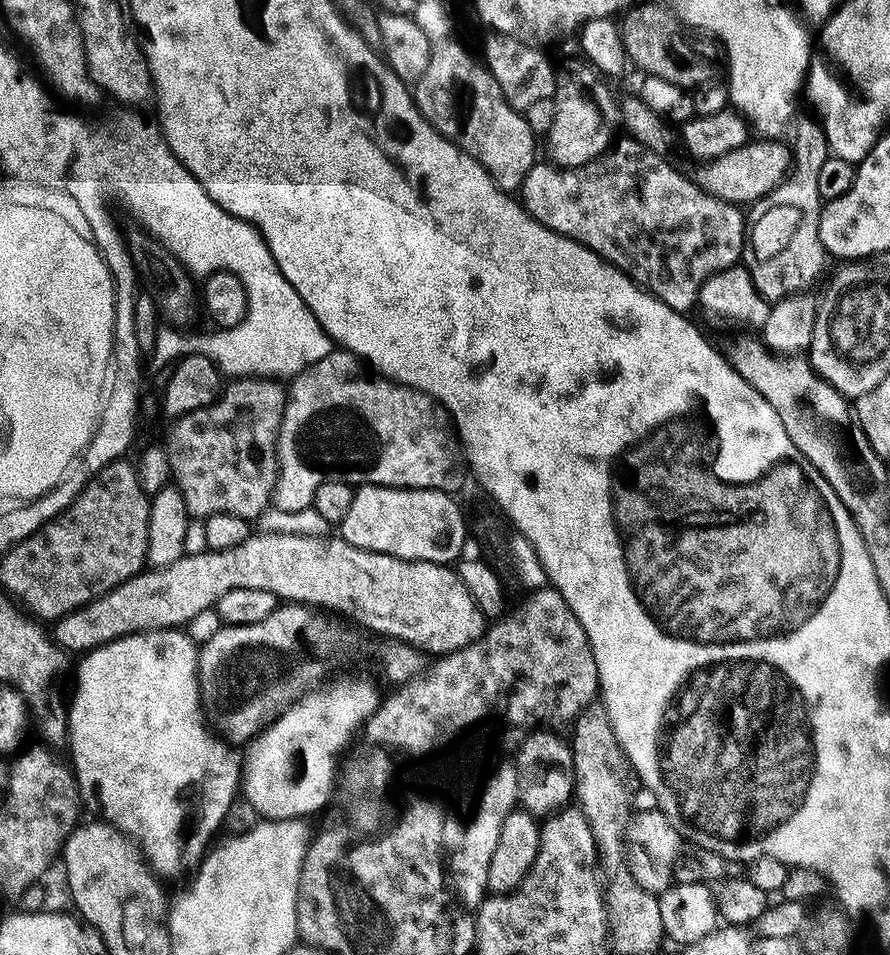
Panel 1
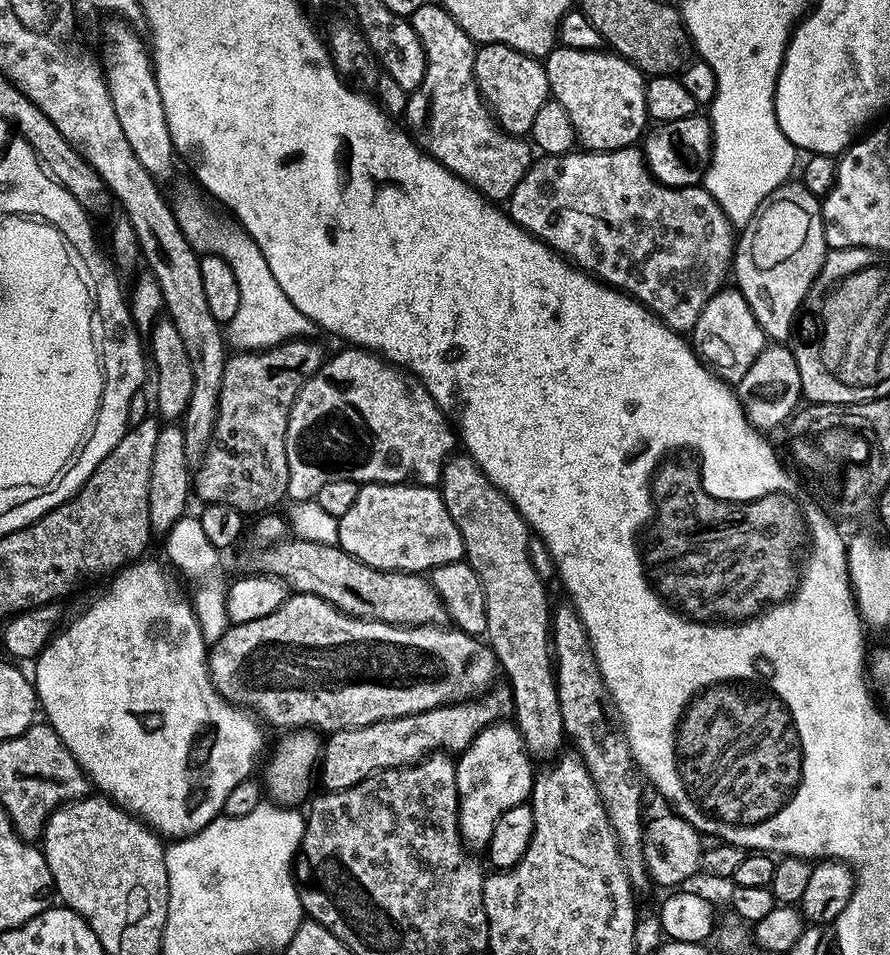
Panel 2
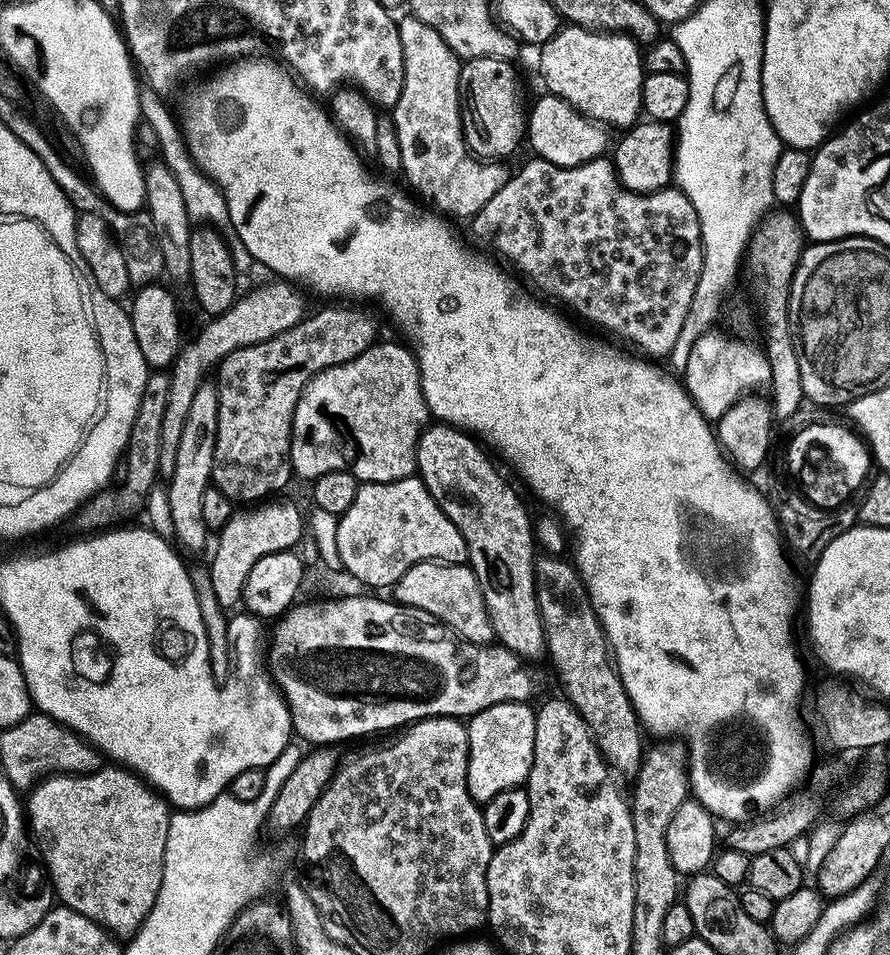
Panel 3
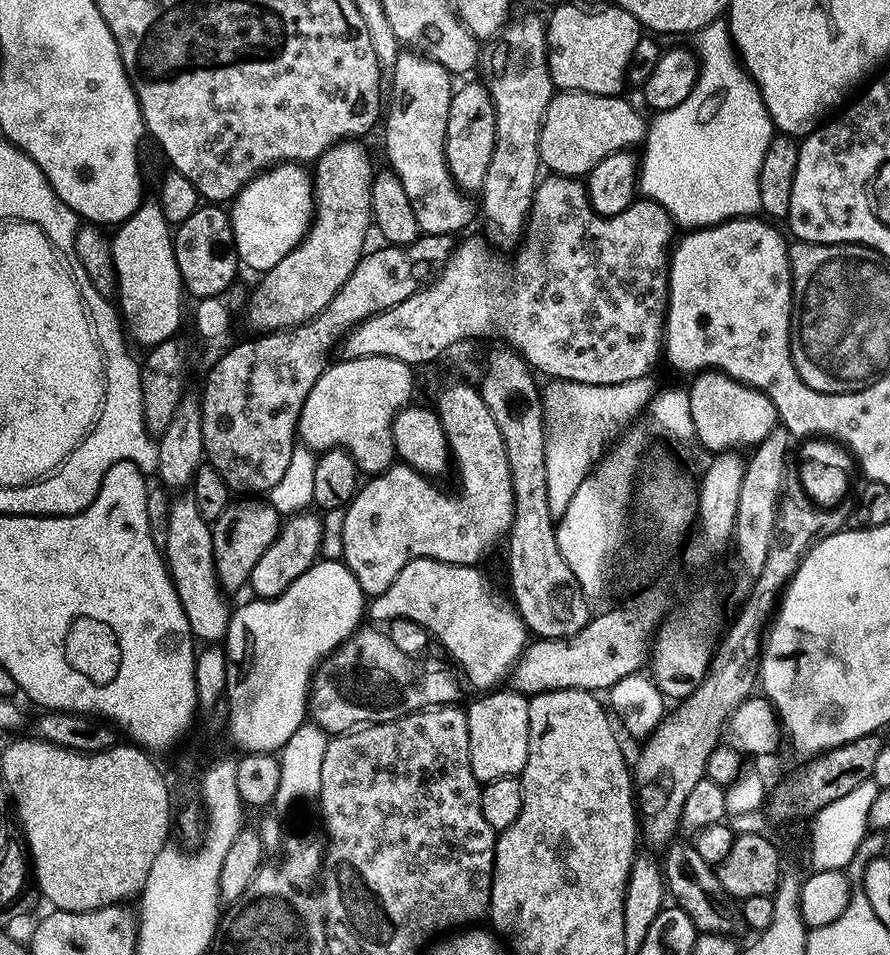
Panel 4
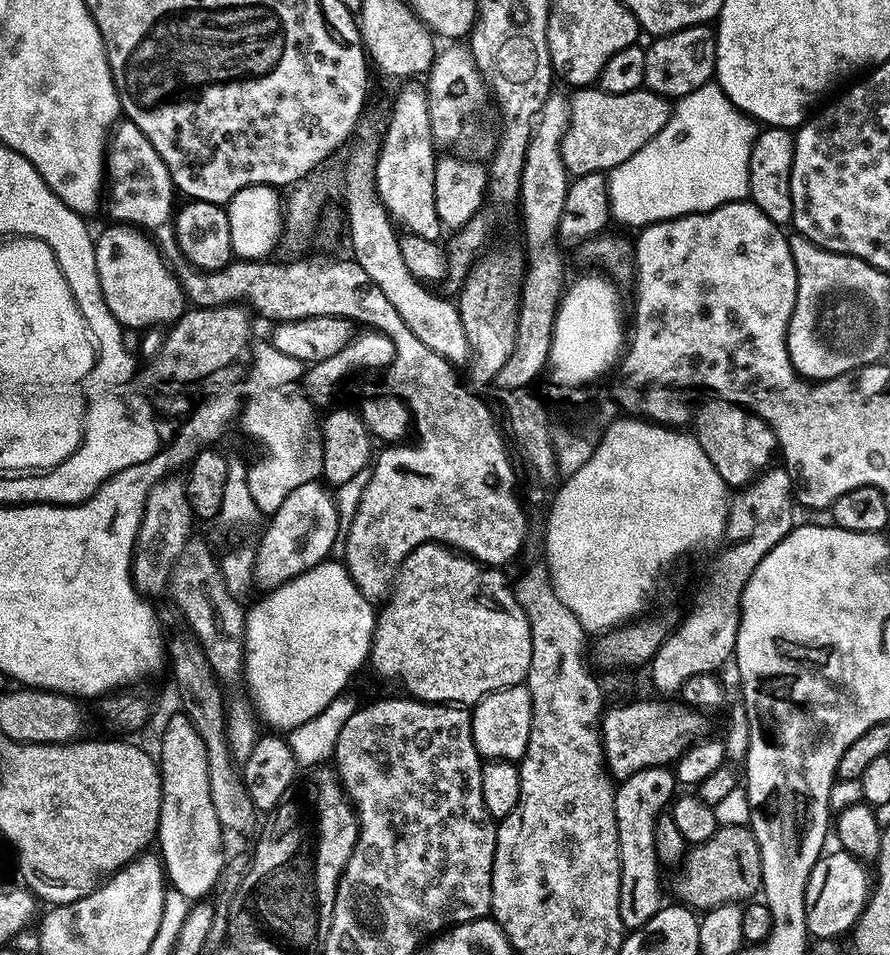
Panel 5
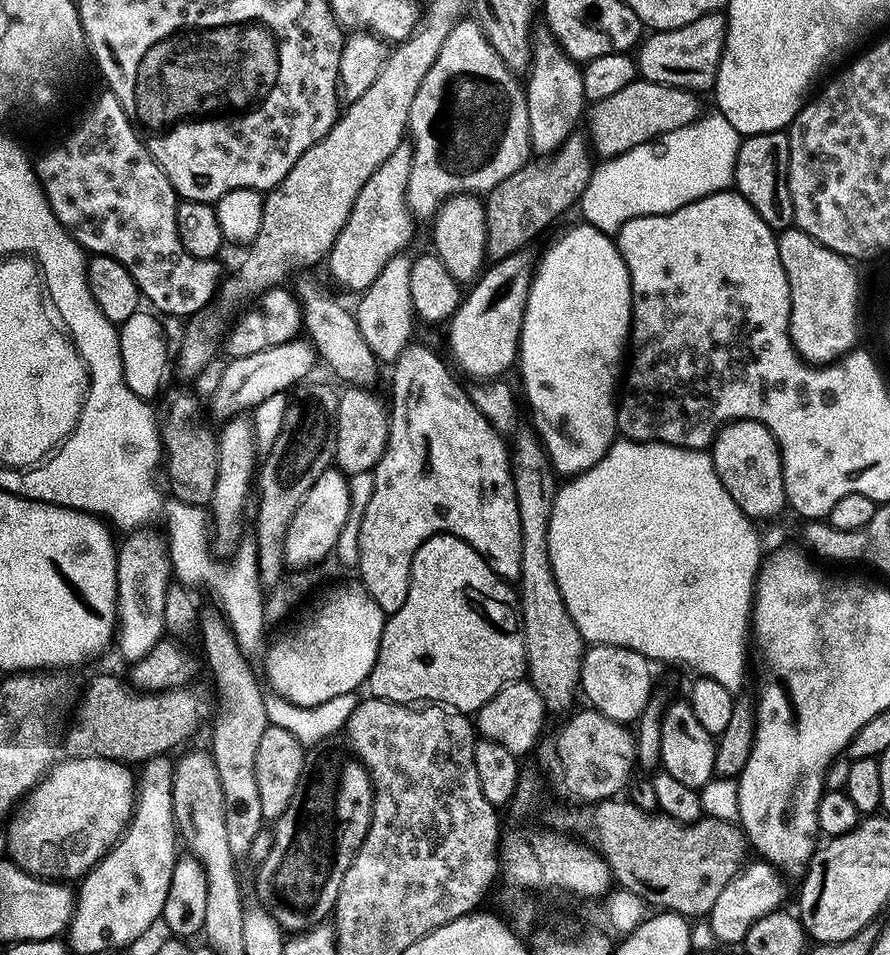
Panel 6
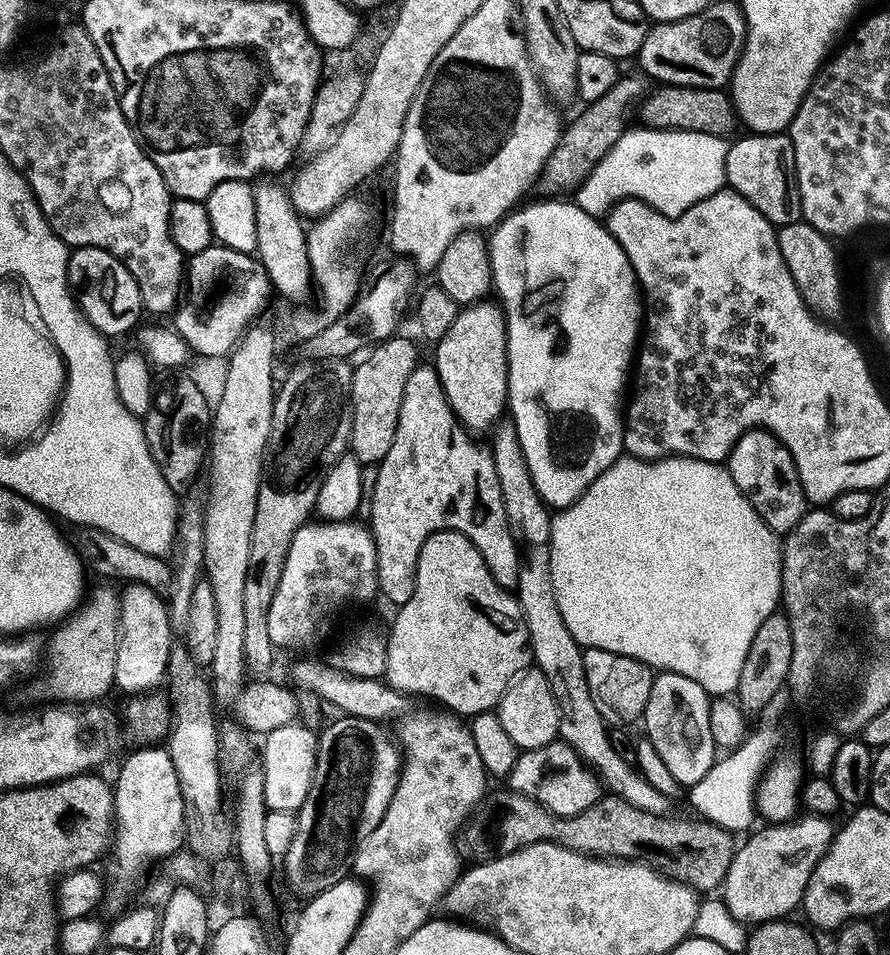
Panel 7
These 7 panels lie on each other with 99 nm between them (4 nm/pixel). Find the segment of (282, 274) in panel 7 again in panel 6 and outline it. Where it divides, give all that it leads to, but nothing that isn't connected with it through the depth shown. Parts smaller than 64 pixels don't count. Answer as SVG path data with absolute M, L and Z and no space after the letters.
M308 274L297 282L294 287L294 295L303 307L303 327L308 330L307 339L314 345L319 359L324 360L332 367L332 372L348 386L372 386L375 385L376 356L366 346L362 334L358 330L358 322L351 311L348 312L330 296L316 280L311 280Z

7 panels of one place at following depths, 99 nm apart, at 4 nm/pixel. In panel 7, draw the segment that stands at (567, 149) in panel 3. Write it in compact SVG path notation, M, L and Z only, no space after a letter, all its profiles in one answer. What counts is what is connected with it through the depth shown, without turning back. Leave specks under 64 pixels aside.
M665 84L649 91L638 105L638 120L645 128L657 128L663 132L697 132L698 134L714 134L731 137L732 131L738 128L736 107L732 105L731 95L724 88L683 88L677 84Z

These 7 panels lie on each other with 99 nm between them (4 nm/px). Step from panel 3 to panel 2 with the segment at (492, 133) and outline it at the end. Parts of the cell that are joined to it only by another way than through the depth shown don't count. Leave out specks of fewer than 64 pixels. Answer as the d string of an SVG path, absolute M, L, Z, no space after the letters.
M482 44L474 58L476 87L496 117L501 129L523 137L531 130L534 118L543 104L550 100L548 79L543 63L535 56L514 50L505 44Z

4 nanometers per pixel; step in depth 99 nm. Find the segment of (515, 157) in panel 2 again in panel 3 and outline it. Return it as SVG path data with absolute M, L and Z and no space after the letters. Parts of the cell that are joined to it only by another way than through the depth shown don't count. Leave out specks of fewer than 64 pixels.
M417 16L399 17L404 77L402 94L390 109L400 147L400 164L413 188L429 200L433 209L452 216L471 218L506 186L510 168L504 162L481 160L468 151L464 121L460 116L460 57L446 46L434 26L426 26Z

